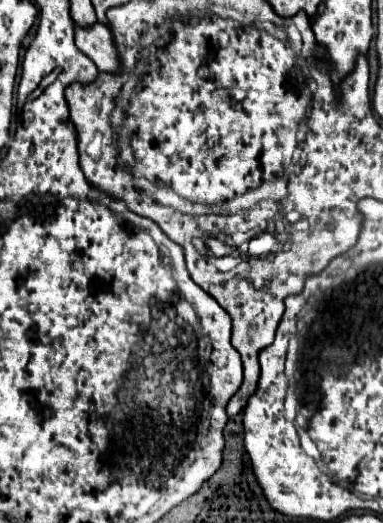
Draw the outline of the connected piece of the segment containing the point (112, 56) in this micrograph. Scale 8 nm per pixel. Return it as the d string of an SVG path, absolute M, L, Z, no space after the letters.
M94 22L94 26L74 26L76 28L76 46L92 58L98 70L116 72L118 70L118 54L112 42L110 30L102 26L102 22Z

